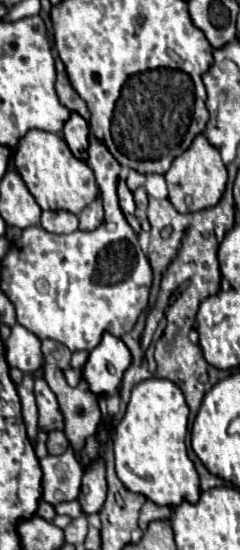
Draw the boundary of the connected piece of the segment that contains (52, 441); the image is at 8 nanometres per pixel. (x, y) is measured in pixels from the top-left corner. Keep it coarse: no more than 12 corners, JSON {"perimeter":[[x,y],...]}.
{"perimeter":[[62,431],[48,435],[50,455],[62,455],[70,445]]}

